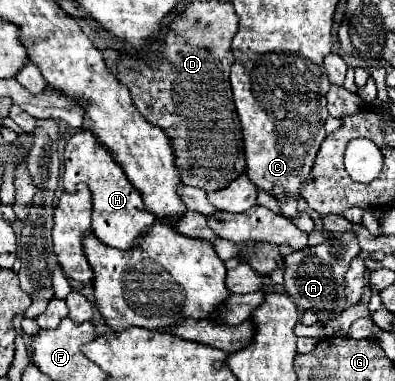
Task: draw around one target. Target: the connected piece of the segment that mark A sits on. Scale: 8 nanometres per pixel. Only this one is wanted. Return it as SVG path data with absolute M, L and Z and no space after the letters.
M347 240L347 252L333 252L327 248L327 242L297 250L295 254L289 254L287 260L287 272L285 272L285 292L291 296L291 300L301 306L303 310L313 310L319 316L321 324L327 324L331 318L341 314L345 308L345 272L349 268L349 262L361 252L357 240Z

